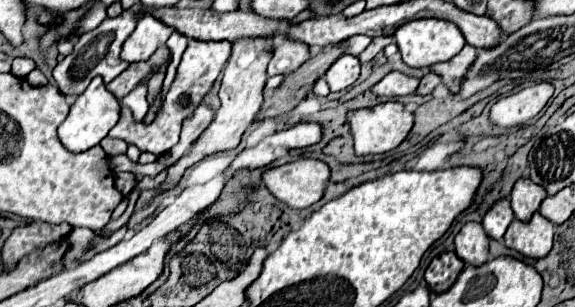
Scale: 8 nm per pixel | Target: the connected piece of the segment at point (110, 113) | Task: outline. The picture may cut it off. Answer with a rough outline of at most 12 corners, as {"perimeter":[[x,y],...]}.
{"perimeter":[[94,78],[58,126],[62,146],[80,154],[100,144],[120,104]]}

